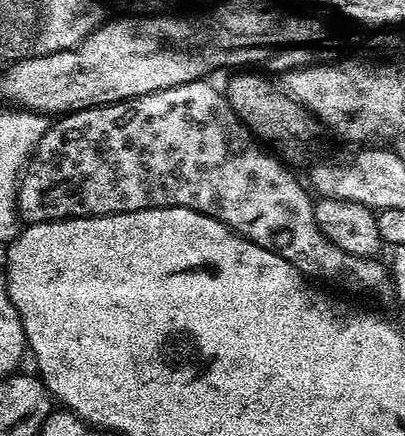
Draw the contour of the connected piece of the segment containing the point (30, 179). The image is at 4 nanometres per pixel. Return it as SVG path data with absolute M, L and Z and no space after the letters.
M210 80L190 81L177 87L169 87L161 91L153 91L149 95L141 95L133 99L119 101L116 105L98 105L92 109L82 109L76 113L69 113L58 118L59 121L48 126L41 139L41 143L35 149L35 155L27 163L27 168L19 183L19 216L27 225L36 225L42 221L60 221L70 217L100 217L101 215L113 215L114 213L128 213L129 211L141 211L142 209L164 209L165 207L185 207L198 213L209 215L221 223L225 223L235 232L250 241L256 241L258 245L264 245L272 249L277 255L281 255L289 263L293 263L308 278L323 281L336 281L339 285L348 285L351 289L379 289L383 284L388 284L389 269L382 265L379 259L358 257L355 254L346 253L341 247L335 246L329 238L322 233L321 227L314 217L313 197L305 188L304 182L299 182L274 152L263 153L264 146L260 144L254 133L239 120L239 116L231 110L226 96L219 93L210 85Z

